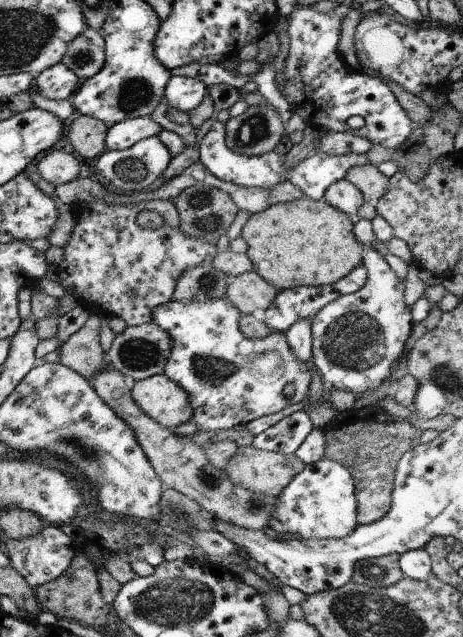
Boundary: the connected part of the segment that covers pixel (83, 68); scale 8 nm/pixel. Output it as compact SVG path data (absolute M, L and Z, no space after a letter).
M88 27L68 44L60 63L80 81L91 78L104 67L104 48L104 40L99 32Z

